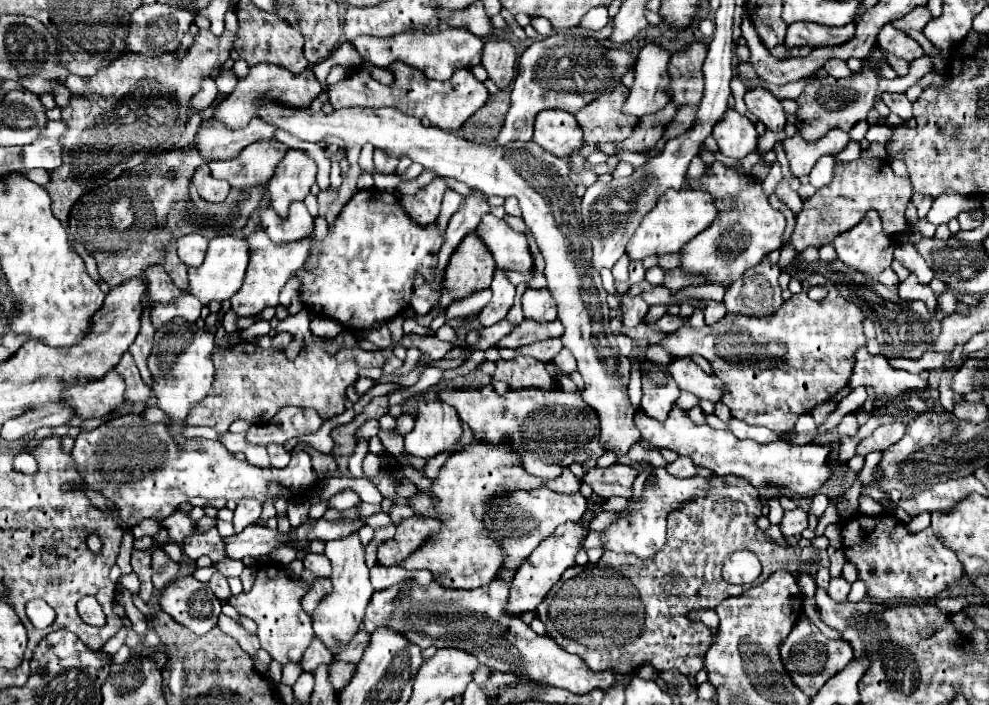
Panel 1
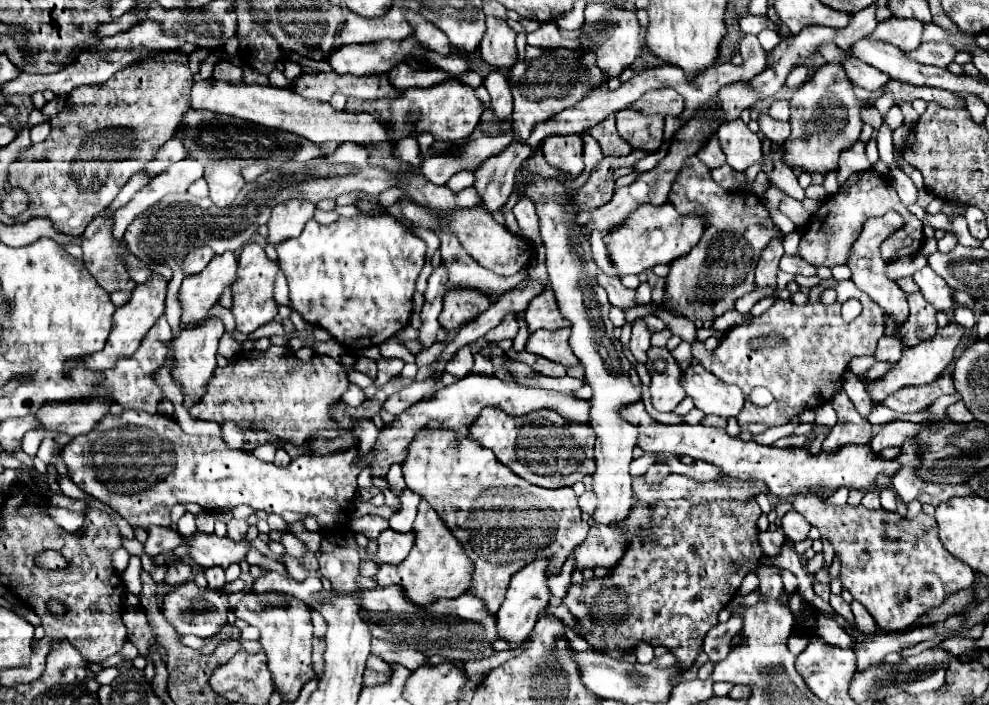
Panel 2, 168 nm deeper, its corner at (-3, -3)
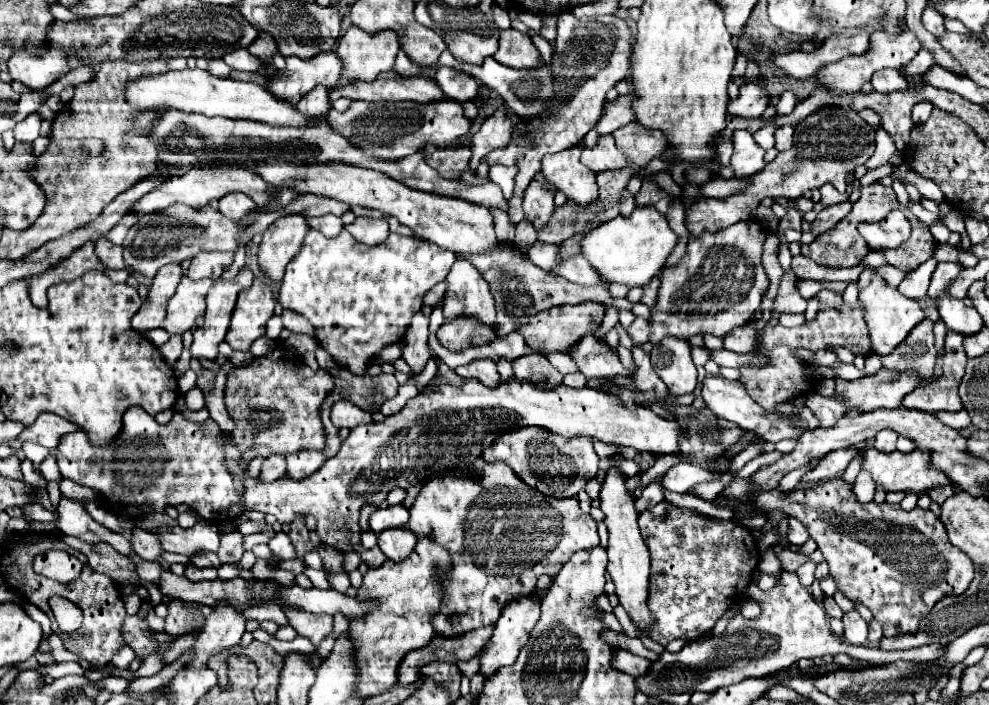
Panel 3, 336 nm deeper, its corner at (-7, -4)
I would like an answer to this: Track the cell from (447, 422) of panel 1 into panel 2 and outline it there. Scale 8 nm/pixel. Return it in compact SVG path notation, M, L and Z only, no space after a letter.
M424 429L410 443L408 457L402 465L406 487L420 495L444 521L444 525L454 533L458 543L466 549L468 557L474 563L470 593L484 601L486 611L496 615L500 603L504 601L504 591L508 589L510 577L536 559L548 559L548 573L558 575L564 561L572 555L574 547L582 543L590 531L590 525L582 521L578 497L570 487L564 489L542 489L530 485L528 481L514 475L504 467L496 455L488 449L476 445L470 437L458 439L454 431L444 429Z

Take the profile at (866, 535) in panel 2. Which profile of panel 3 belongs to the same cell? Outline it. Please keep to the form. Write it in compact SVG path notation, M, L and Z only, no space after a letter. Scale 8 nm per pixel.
M734 478L722 492L728 502L764 508L766 512L780 510L798 518L824 554L838 590L850 600L868 606L882 624L884 636L916 632L920 618L940 598L958 596L972 582L972 560L950 544L944 524L932 510L914 508L912 512L904 512L898 504L888 502L860 504L842 478L792 492L778 488L772 492L752 492L748 478Z

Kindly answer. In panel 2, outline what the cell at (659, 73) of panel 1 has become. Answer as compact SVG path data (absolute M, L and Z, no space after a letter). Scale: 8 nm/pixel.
M618 111L616 127L620 139L626 141L632 149L656 153L664 141L664 121L646 121L646 117L638 111Z

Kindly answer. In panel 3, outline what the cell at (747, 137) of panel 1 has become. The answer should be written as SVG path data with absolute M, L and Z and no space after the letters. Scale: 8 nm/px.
M736 130L732 136L732 142L734 142L734 154L732 154L730 164L732 164L738 178L752 176L766 166L764 164L766 150L754 142L750 132Z

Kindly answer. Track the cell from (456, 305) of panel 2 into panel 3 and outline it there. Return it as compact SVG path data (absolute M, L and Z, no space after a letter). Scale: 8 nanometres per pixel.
M460 316L456 320L444 322L438 328L438 340L448 350L464 350L468 346L478 346L492 342L496 338L492 326L480 324L478 320L472 320L472 316Z

